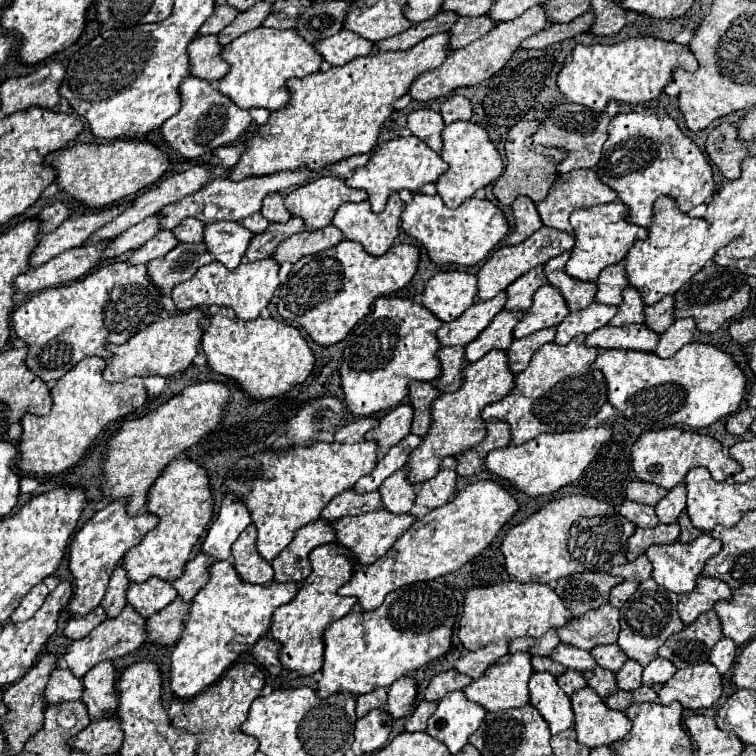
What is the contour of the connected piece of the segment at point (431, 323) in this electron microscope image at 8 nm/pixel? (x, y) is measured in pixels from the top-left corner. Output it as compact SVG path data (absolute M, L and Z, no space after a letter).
M379 297L367 319L361 319L345 339L339 377L343 387L343 403L347 411L355 417L371 417L379 411L389 411L407 399L409 381L433 381L435 377L439 377L437 351L441 345L433 335L439 329L439 325L443 323L431 311L427 311L423 305L413 303L411 299Z

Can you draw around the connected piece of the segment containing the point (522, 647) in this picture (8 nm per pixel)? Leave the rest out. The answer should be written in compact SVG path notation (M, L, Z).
M551 629L551 631L547 631L547 635L543 635L539 639L521 637L521 639L515 639L515 641L509 641L509 653L527 651L531 655L549 655L557 645L559 645L559 637Z

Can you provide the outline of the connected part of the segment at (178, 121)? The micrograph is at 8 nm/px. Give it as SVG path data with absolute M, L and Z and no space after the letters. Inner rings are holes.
M187 77L179 85L179 97L183 99L183 107L177 115L167 119L163 127L159 127L163 141L175 149L185 159L195 159L209 151L215 151L221 145L229 145L237 141L251 125L251 115L245 109L233 105L231 99L219 93L219 89L211 83L205 83L197 77Z

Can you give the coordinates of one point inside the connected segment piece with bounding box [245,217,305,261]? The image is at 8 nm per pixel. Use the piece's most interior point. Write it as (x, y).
(261, 247)

